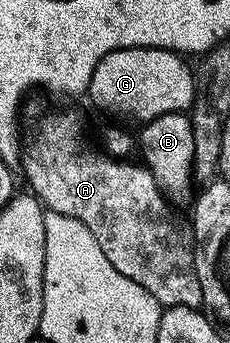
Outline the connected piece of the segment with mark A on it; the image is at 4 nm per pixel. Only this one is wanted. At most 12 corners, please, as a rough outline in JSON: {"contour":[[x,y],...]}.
{"contour":[[75,112],[21,168],[164,309],[202,309],[195,230],[146,166],[87,148]]}

